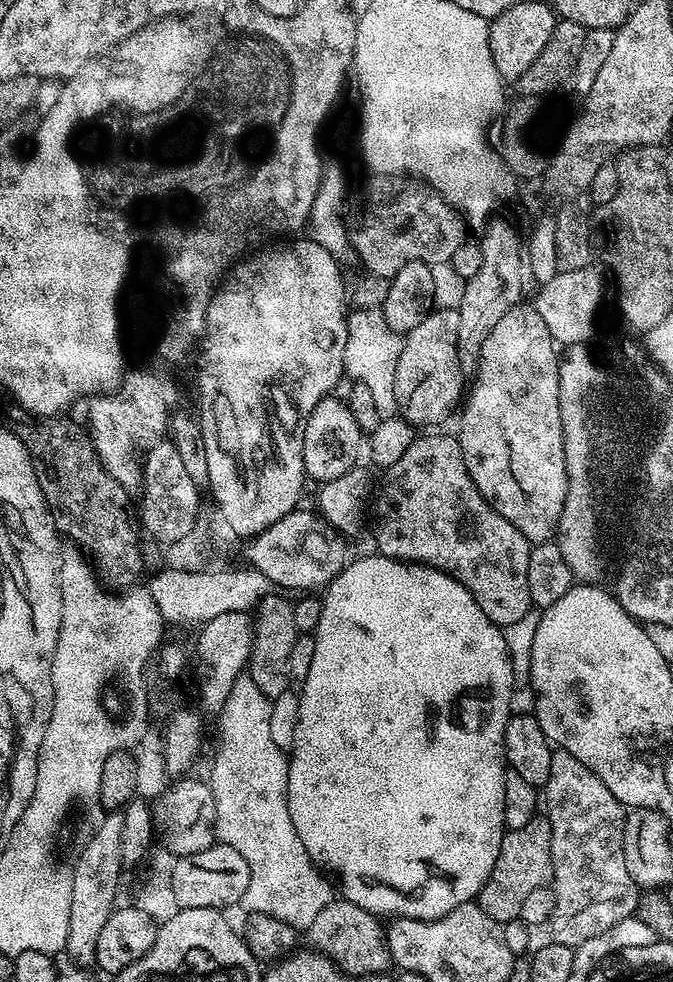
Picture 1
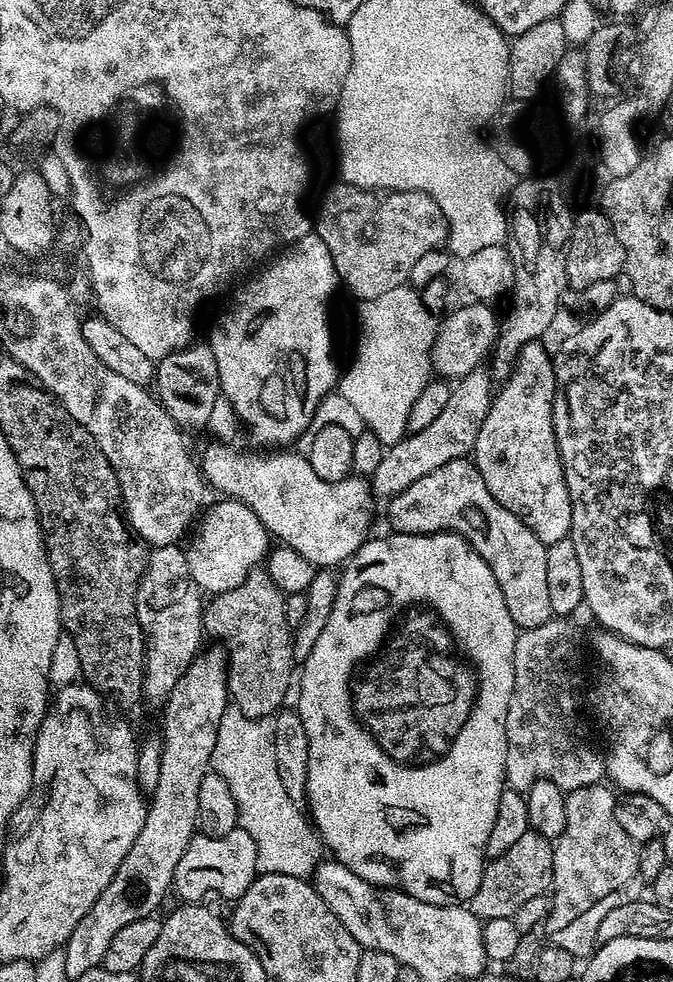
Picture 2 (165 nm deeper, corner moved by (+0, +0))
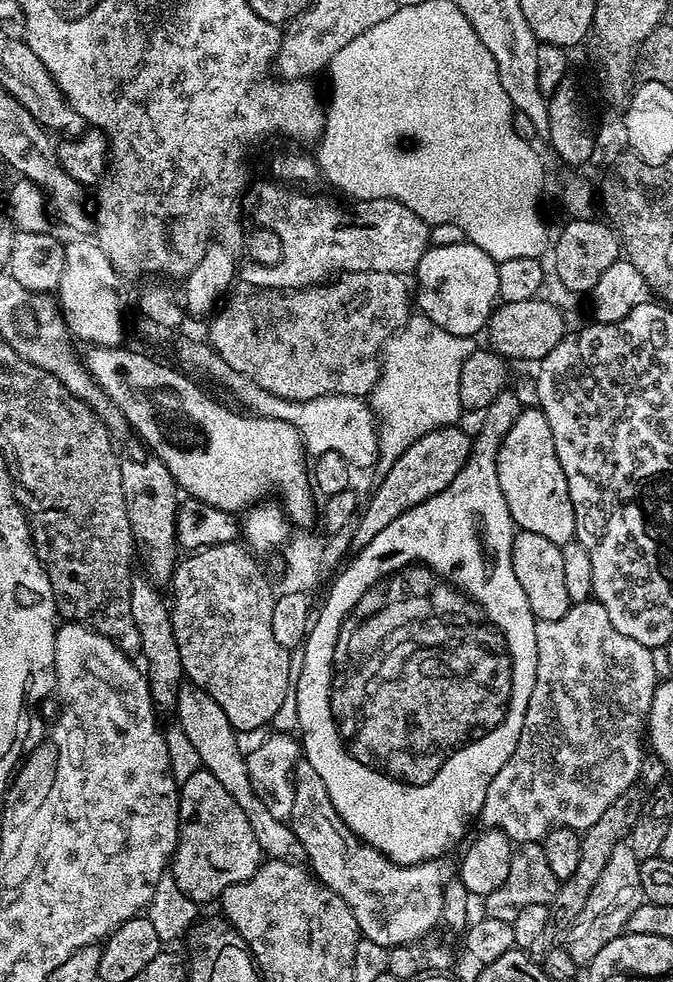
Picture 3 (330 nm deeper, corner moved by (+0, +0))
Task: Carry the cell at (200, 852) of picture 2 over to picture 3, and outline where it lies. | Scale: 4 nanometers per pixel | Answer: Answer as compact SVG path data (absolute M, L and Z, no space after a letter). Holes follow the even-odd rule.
M206 770L192 772L180 790L180 841L170 861L170 871L178 887L190 899L215 901L230 886L248 880L262 863L262 853L242 814L242 806Z

